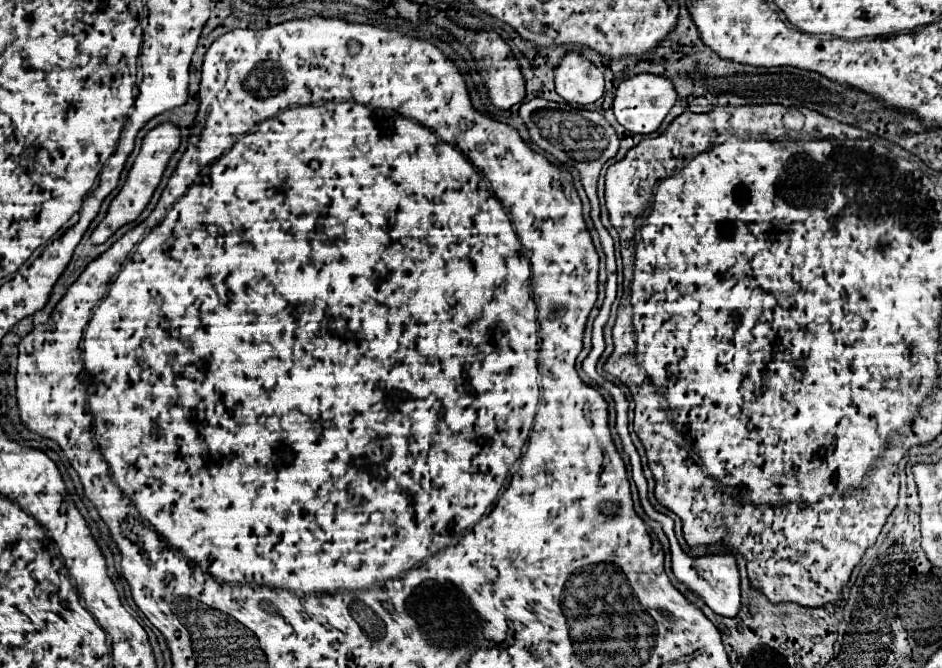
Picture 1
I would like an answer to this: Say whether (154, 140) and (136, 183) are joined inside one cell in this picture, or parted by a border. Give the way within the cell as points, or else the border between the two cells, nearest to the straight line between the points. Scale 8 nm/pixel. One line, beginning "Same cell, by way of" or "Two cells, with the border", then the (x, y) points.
Same cell, by way of (145, 162)

